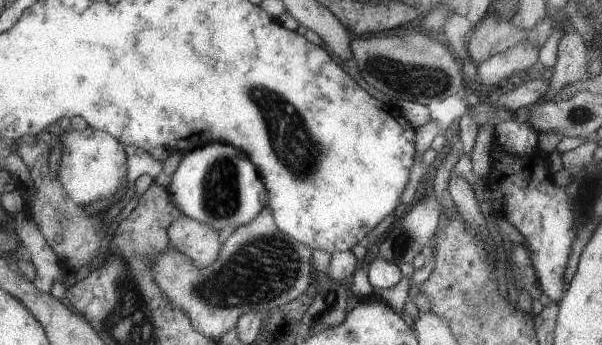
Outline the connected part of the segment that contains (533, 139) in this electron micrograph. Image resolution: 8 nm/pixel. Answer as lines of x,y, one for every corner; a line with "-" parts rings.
504,121
495,126
494,144
513,155
523,155
539,147
539,134
530,123

